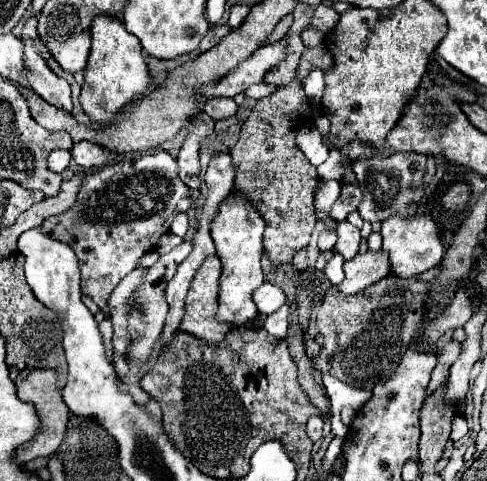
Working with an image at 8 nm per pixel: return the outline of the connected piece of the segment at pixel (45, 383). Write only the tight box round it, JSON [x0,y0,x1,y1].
[16,369,68,465]

